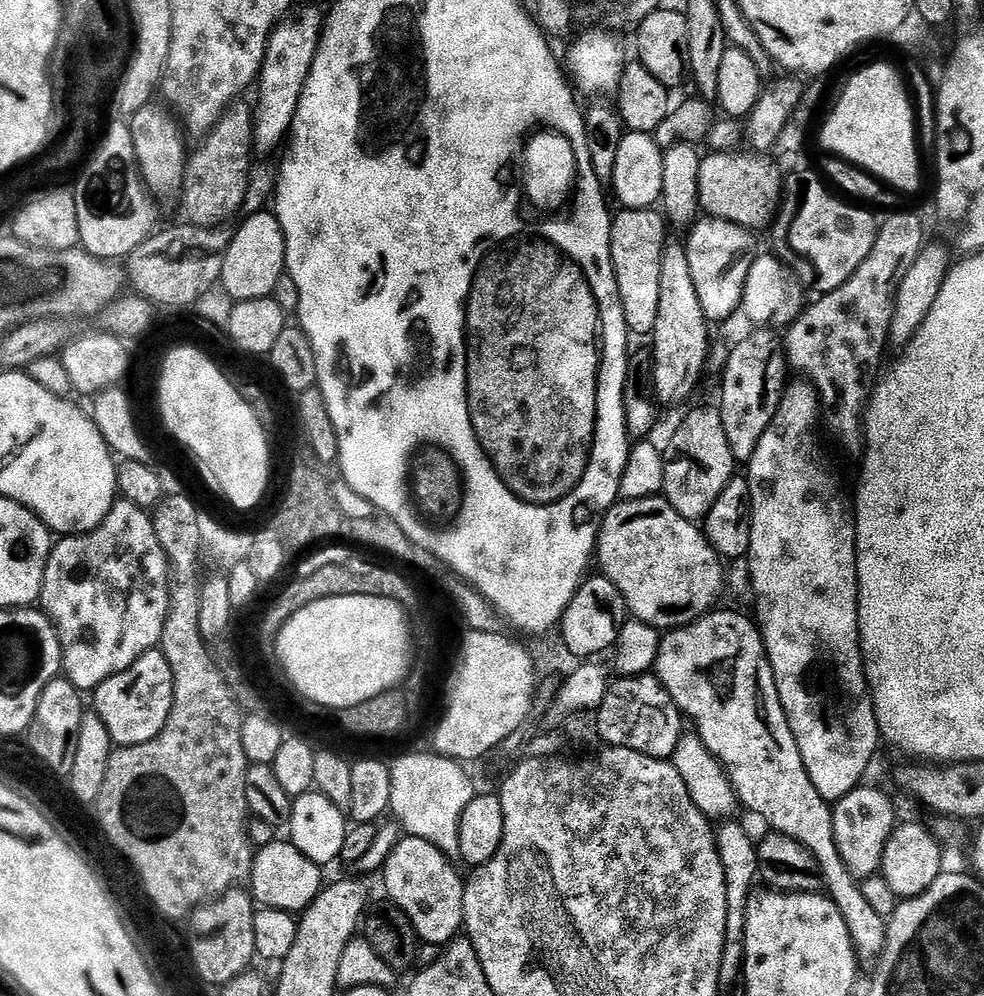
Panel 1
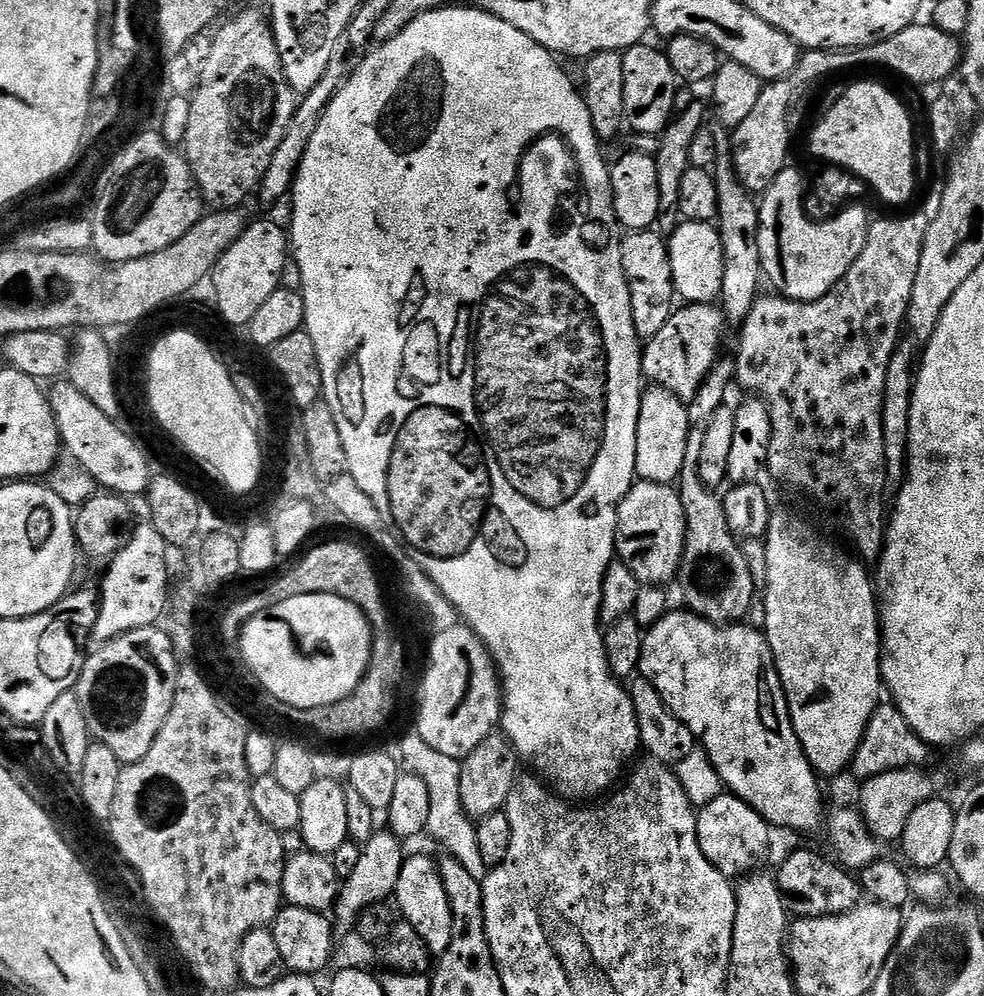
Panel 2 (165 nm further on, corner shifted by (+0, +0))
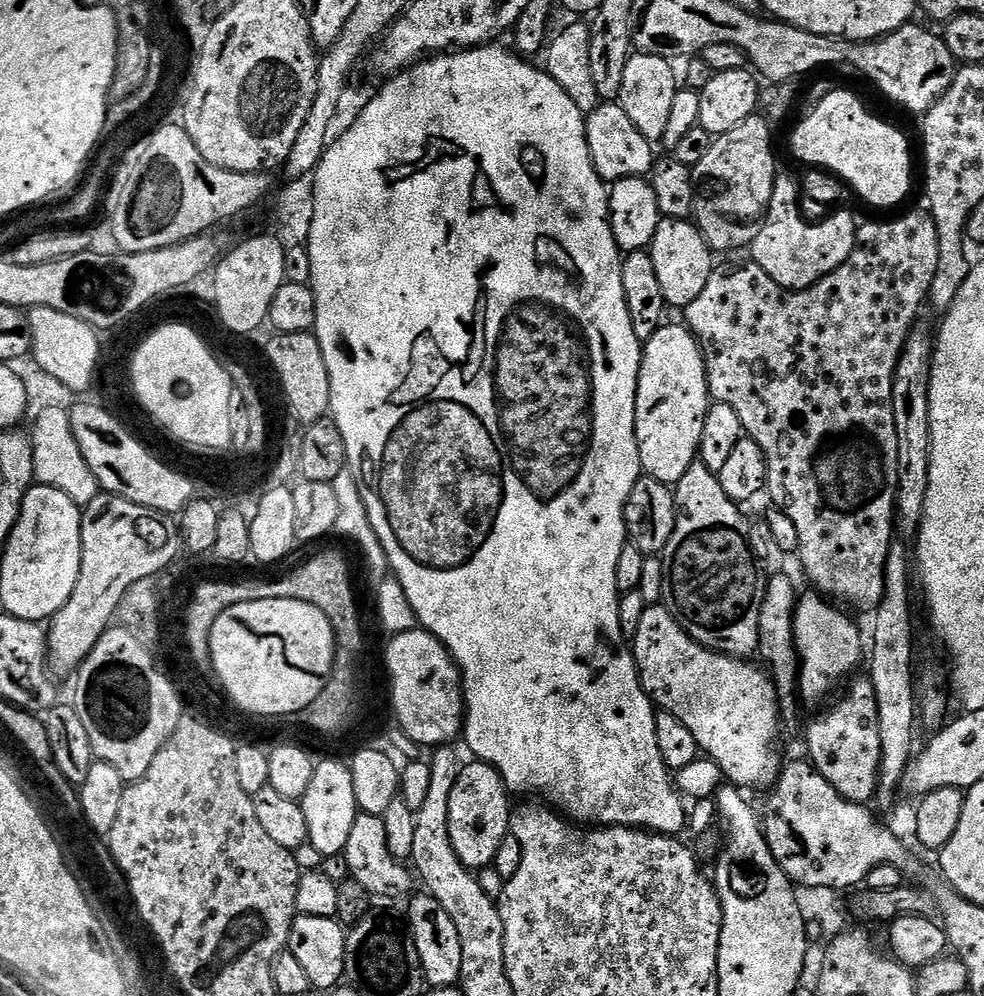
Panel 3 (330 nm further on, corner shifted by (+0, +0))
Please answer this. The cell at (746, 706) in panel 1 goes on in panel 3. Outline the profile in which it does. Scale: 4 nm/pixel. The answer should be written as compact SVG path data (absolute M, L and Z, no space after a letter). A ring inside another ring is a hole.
M648 606L630 647L636 658L636 668L640 671L640 681L657 709L672 712L690 734L700 743L701 753L707 759L718 762L725 777L741 789L771 789L780 777L782 752L778 747L778 737L782 732L779 694L771 675L761 665L760 668L748 658L724 656L712 652L682 627L679 620L667 607Z

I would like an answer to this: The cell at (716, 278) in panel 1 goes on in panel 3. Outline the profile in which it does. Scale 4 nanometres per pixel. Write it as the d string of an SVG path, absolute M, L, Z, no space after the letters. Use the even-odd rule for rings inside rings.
M661 219L658 230L650 245L650 255L654 262L654 271L658 273L658 283L662 285L665 305L669 309L683 310L710 282L714 267L714 253L704 241L704 235L691 219Z

